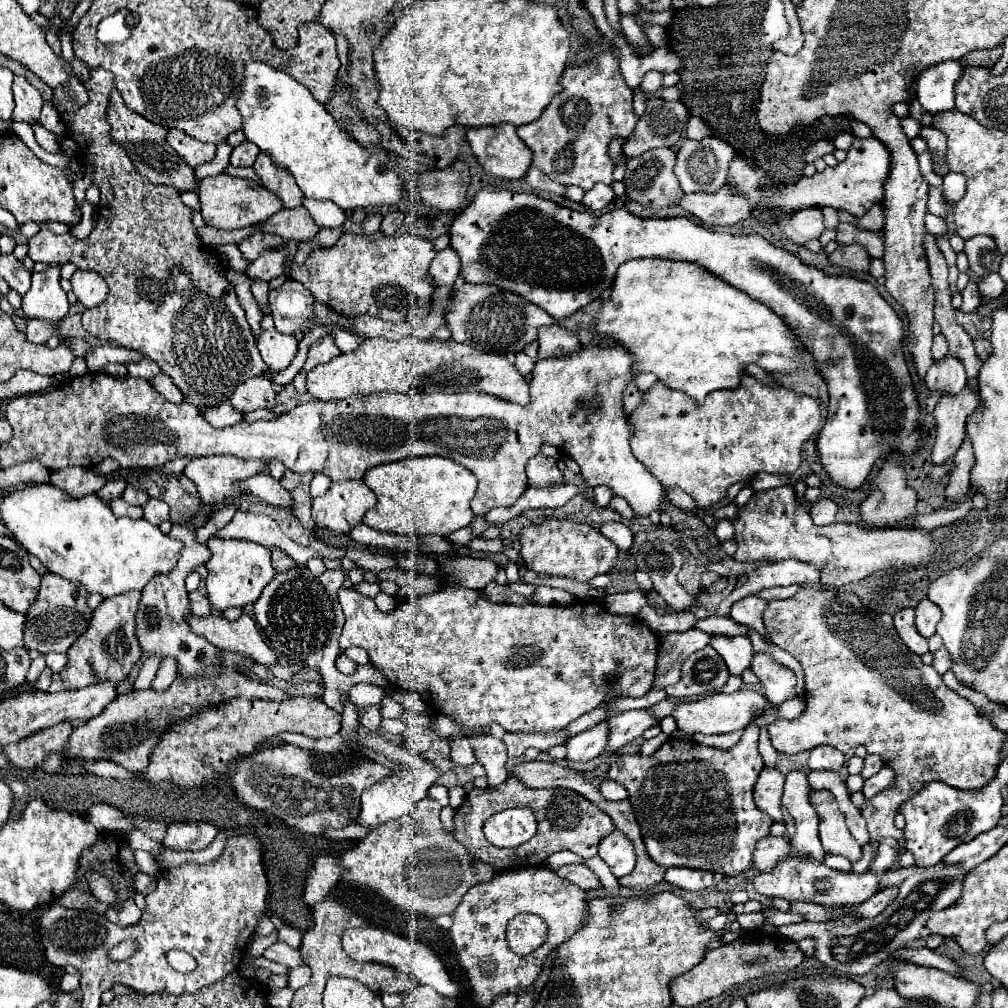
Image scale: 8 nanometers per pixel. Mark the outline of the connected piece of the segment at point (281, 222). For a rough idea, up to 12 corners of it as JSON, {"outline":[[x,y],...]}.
{"outline":[[282,208],[258,230],[282,240],[308,240],[318,232],[308,210]]}

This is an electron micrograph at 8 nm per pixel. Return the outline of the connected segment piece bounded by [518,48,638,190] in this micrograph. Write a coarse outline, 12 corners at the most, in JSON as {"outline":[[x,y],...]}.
{"outline":[[616,48],[566,68],[518,128],[564,186],[612,184],[608,144],[638,118]]}

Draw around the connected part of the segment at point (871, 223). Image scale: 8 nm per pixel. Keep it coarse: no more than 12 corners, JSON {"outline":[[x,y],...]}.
{"outline":[[874,204],[866,212],[860,230],[880,232],[884,226],[882,206]]}

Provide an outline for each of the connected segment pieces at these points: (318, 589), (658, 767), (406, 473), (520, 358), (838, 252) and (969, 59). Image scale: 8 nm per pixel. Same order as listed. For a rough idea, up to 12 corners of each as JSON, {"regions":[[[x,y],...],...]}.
{"regions":[[[284,570],[254,604],[278,656],[322,674],[322,700],[340,694],[382,670],[336,668],[344,614],[342,570]],[[760,728],[722,752],[668,738],[604,776],[648,856],[738,876],[772,820]],[[444,456],[368,470],[380,532],[448,536],[474,518],[476,476]],[[524,352],[516,354],[516,368],[522,376],[532,372],[532,362]],[[858,244],[838,246],[828,260],[838,268],[862,270],[870,256]],[[1002,44],[992,50],[974,50],[960,60],[962,68],[994,66]]]}

